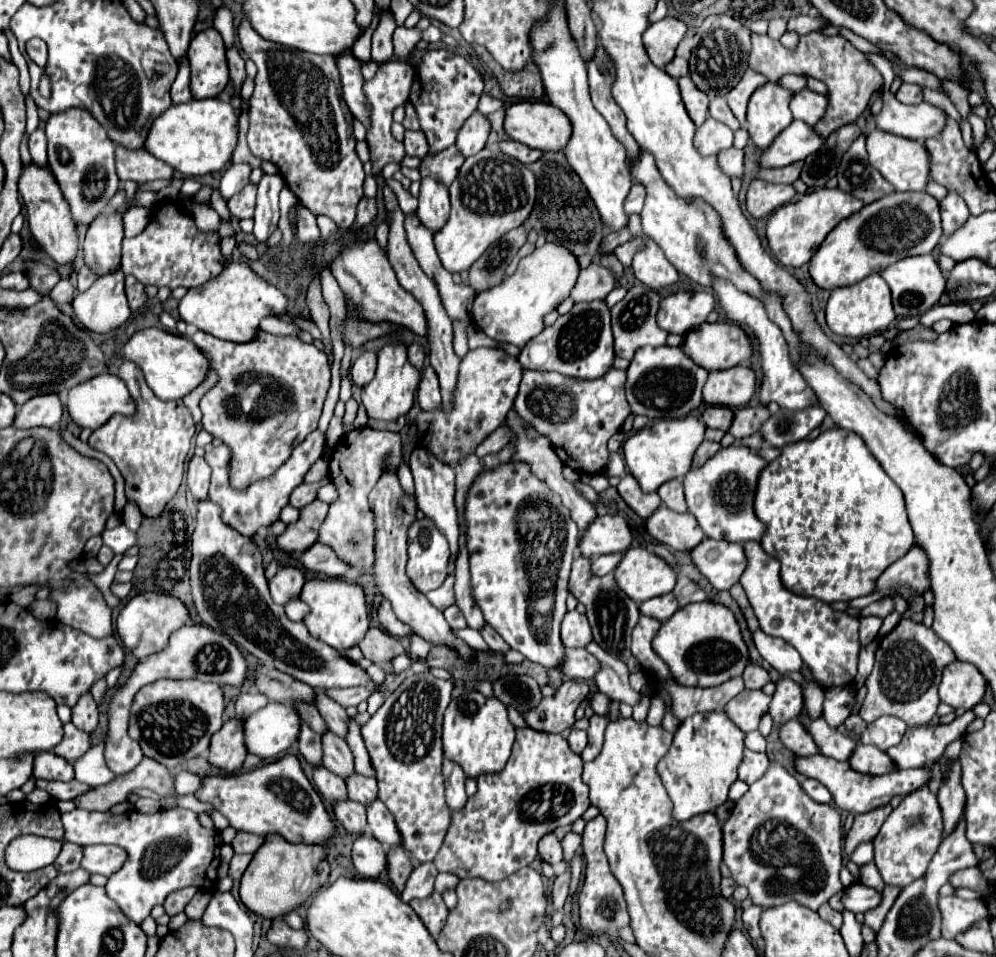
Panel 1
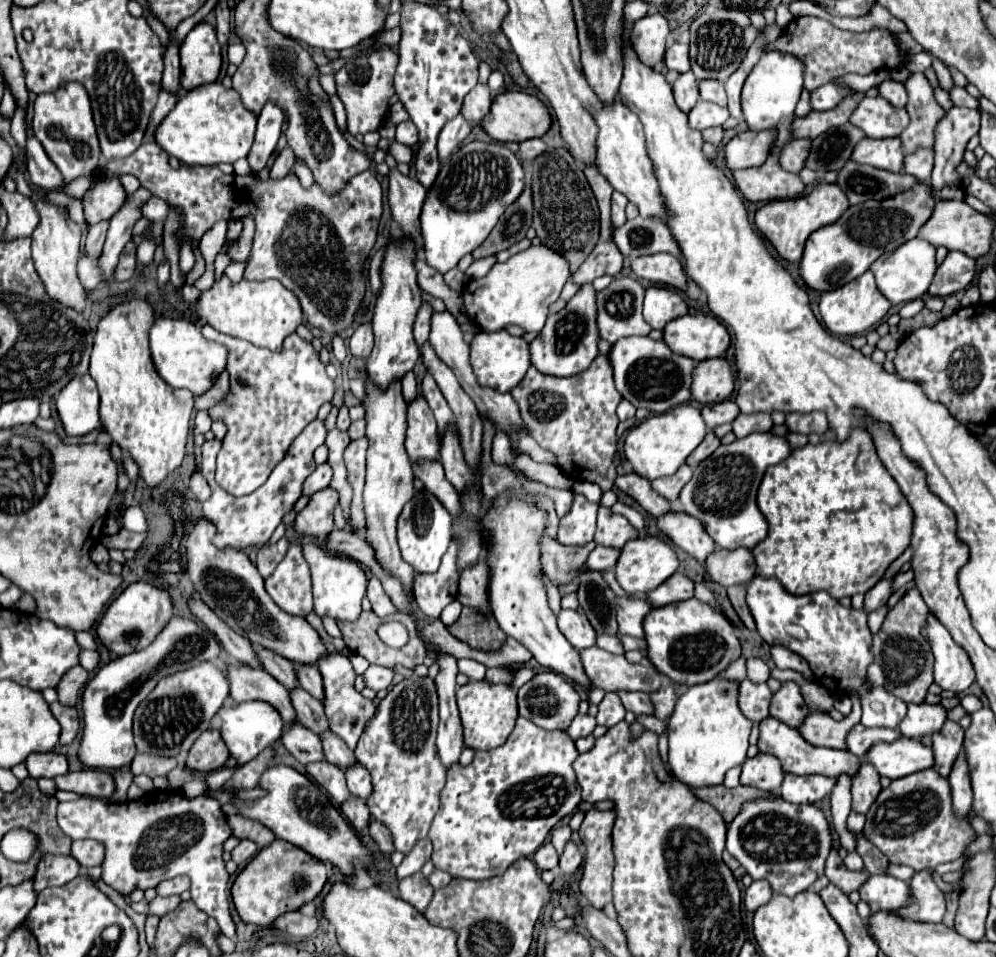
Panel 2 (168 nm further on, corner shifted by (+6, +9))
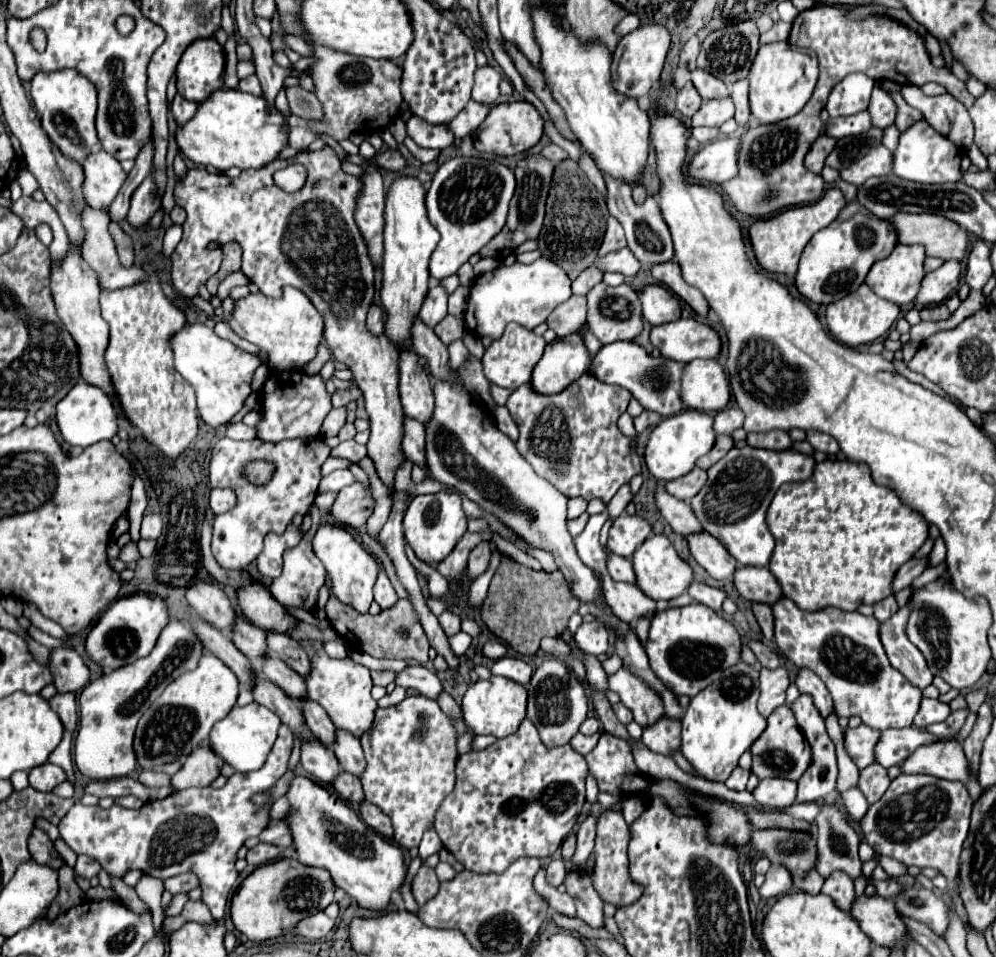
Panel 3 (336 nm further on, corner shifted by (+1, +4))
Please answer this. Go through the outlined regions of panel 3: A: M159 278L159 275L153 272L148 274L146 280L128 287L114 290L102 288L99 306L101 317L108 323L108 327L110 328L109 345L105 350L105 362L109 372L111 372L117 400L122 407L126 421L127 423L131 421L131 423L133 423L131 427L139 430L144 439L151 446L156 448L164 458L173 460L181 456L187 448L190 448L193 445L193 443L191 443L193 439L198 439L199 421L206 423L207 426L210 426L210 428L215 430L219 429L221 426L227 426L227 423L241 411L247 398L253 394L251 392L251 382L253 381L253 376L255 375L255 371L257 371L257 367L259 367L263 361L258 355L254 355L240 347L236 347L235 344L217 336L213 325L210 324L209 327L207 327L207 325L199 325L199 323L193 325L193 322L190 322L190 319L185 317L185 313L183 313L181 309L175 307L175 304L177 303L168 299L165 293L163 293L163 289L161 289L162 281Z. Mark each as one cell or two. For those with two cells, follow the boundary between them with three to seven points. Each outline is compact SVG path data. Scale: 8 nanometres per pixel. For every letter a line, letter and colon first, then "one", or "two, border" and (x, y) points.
A: two, border (189, 321), (170, 339), (170, 346), (173, 354), (174, 368), (194, 390), (199, 420)

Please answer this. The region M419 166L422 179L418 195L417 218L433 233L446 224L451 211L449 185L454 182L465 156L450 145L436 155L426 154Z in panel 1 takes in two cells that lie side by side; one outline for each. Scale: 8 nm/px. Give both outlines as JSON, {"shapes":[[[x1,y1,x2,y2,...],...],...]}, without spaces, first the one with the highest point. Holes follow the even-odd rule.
{"shapes":[[[456,144,450,145,436,155,426,154,419,166,422,178,434,178,444,182,446,188,454,182,460,167,462,167,465,156,457,150]],[[422,178,418,195,417,218,433,233,446,224,451,211,449,188,434,178]]]}

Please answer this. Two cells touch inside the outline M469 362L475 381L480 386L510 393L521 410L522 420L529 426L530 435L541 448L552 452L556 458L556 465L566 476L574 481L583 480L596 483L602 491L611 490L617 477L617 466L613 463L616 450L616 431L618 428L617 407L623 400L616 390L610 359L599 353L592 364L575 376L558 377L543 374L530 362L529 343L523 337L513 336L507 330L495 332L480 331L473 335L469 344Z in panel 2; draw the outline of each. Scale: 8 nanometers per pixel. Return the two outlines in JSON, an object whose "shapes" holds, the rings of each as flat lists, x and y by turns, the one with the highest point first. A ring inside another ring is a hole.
{"shapes":[[[507,330,480,331,469,344,469,362,475,381,480,386,510,393,518,386,531,366,529,343,523,337,513,336]],[[599,353,585,372,570,377,543,374,531,365,510,394,518,403,531,437,556,456,556,465,566,476,596,483,602,491,611,490,617,477,613,463,617,452,617,407,623,399,616,390,608,356]]]}

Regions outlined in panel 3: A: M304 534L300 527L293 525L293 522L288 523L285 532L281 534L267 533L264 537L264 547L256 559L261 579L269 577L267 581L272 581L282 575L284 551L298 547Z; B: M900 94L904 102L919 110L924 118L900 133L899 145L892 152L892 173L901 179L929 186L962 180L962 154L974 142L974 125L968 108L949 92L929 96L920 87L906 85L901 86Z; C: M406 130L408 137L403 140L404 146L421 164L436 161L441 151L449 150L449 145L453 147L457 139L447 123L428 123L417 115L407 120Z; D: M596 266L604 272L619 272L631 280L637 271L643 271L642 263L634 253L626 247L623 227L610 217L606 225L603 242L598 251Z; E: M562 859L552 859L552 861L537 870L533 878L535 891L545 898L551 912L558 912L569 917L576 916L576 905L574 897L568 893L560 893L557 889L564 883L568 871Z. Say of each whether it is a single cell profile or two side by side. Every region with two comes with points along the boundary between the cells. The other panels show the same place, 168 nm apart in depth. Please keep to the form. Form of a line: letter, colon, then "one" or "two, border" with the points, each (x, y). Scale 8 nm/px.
A: one
B: two, border (923, 118), (936, 130), (963, 149)
C: two, border (408, 136), (420, 146), (441, 150)
D: two, border (625, 246), (611, 251), (598, 258)
E: two, border (546, 866), (545, 880), (549, 885), (556, 888)

